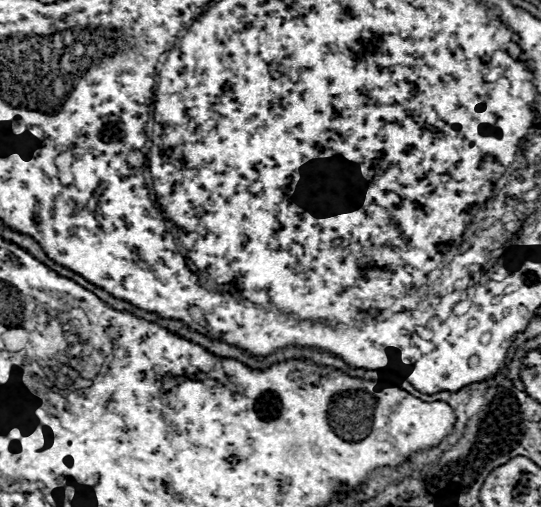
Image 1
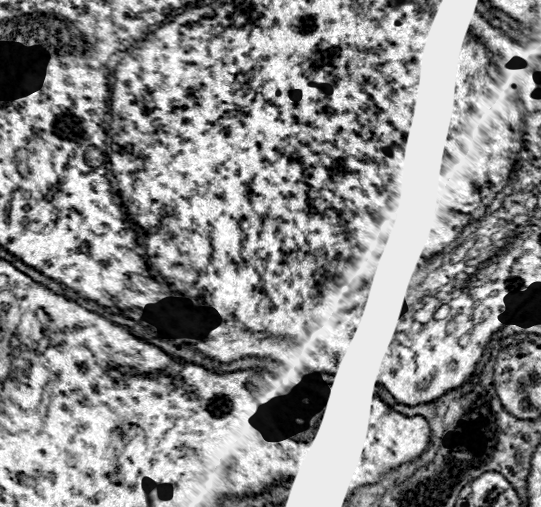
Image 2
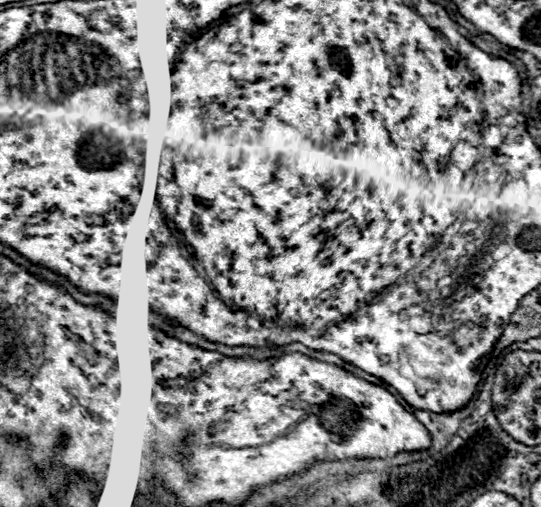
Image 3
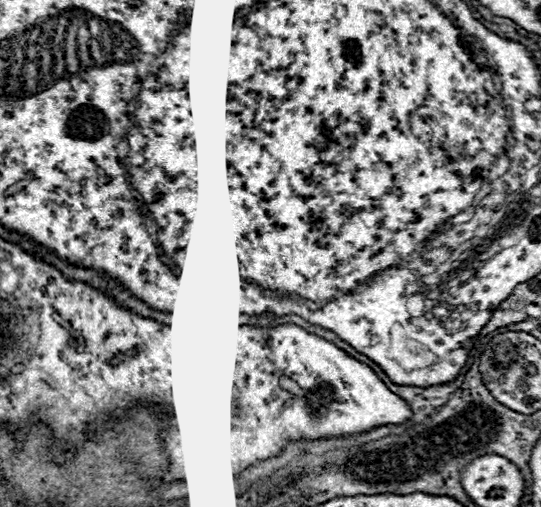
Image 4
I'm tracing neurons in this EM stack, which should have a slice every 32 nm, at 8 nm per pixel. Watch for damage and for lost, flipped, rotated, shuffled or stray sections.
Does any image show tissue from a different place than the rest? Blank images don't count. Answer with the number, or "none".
none

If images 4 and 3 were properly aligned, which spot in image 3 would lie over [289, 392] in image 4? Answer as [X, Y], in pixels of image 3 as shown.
[301, 409]

